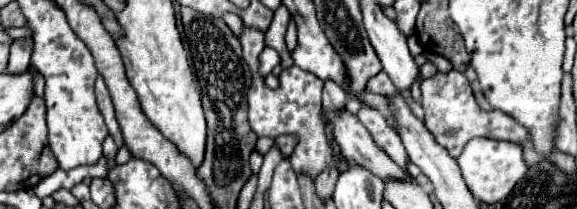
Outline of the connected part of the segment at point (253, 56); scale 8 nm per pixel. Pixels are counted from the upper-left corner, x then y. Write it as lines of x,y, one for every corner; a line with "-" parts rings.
244,26
240,32
240,42
242,42
242,52
244,52
244,60
252,70
252,86
248,90
248,116
250,116
250,126
258,136
270,136
270,138
278,138
282,134
296,134
300,140
290,156
292,168
300,174
306,172
312,178
316,178
326,166
334,164
334,154
332,148
328,144
328,138
324,134
324,122
320,118
320,92
324,82
318,80
318,76
292,66
288,70
282,70
280,74
280,88
272,90
264,84
262,74
258,72
258,56
264,50
264,34
256,28
248,28

